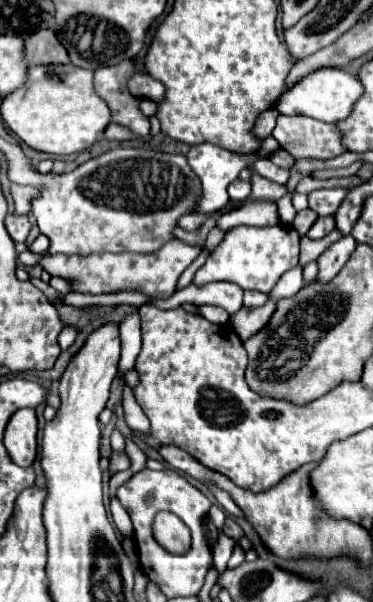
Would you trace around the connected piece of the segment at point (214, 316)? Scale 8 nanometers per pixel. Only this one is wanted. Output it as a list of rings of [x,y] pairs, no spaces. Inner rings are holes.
[[[200,306],[198,312],[200,312],[206,320],[210,320],[210,322],[214,322],[214,324],[226,324],[226,322],[228,322],[228,312],[222,310],[220,306]]]

